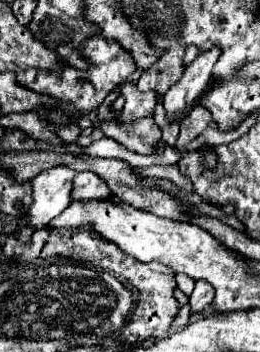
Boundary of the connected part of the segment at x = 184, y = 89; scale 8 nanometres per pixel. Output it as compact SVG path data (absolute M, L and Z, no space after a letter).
M218 46L202 52L184 70L184 76L162 96L164 108L168 114L174 114L174 112L182 112L184 116L188 114L188 108L194 104L194 98L206 88L206 84L212 76L212 66L216 64L220 52L222 50Z

